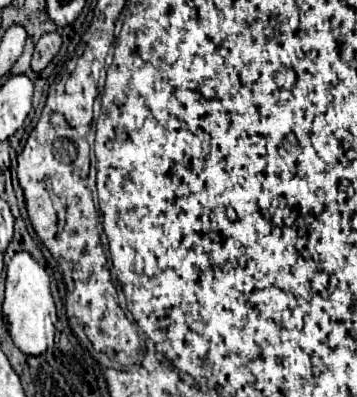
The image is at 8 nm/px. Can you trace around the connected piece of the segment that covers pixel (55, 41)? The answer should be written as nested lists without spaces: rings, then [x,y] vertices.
[[[50,32],[50,34],[44,34],[36,48],[34,48],[34,54],[32,54],[32,70],[34,72],[42,72],[50,60],[56,56],[56,52],[60,50],[62,46],[62,36],[58,32]]]

